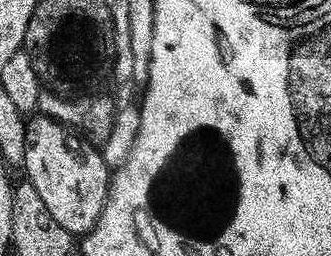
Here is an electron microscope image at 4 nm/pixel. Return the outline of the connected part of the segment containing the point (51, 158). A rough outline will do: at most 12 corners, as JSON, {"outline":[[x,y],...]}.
{"outline":[[45,114],[26,130],[25,179],[85,238],[106,209],[101,151]]}

